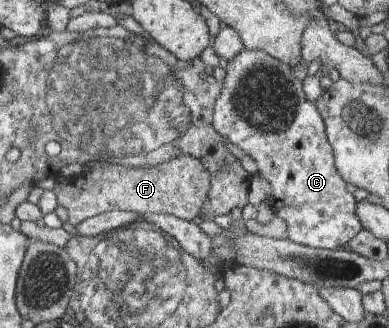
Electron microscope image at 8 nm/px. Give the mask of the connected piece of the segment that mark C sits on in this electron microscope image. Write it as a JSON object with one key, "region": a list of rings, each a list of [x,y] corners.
{"region":[[[243,49],[234,59],[231,59],[227,65],[226,76],[222,83],[222,94],[216,103],[215,107],[215,128],[218,129],[219,134],[229,138],[229,141],[241,149],[245,154],[249,155],[258,166],[258,173],[271,184],[271,198],[266,202],[271,204],[275,214],[283,217],[288,224],[288,236],[295,242],[313,247],[316,249],[333,250],[345,248],[346,244],[354,238],[355,235],[361,231],[361,221],[356,214],[353,214],[353,196],[345,190],[345,182],[341,180],[341,175],[334,165],[334,154],[331,154],[332,145],[326,137],[325,121],[320,116],[315,104],[307,100],[306,92],[304,91],[304,83],[297,79],[293,74],[293,69],[287,63],[275,59],[266,50],[249,50]]]}

